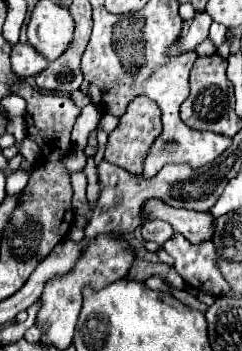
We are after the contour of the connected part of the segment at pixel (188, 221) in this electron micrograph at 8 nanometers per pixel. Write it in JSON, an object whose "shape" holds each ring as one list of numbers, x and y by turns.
{"shape":[[157,202,149,218,161,218,169,222,175,232,183,234,193,244,211,240,215,232,215,218,211,212,179,212,179,210,169,210,169,206,161,206,161,202]]}

